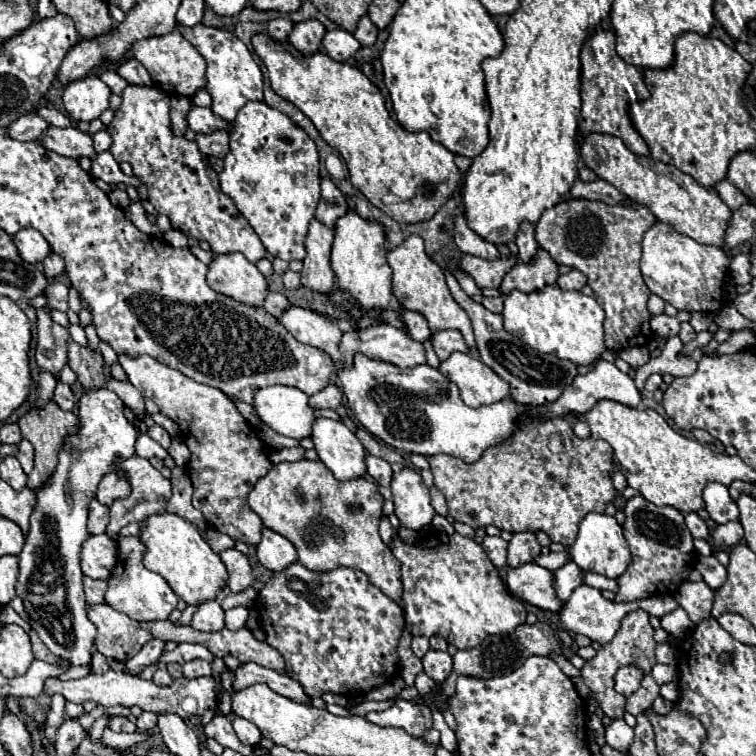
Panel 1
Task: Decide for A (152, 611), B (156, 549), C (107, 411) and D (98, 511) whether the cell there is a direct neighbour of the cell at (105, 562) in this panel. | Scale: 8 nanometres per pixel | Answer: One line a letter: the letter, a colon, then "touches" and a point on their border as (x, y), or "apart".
A: touches (117, 558)
B: apart
C: touches (80, 555)
D: touches (97, 534)

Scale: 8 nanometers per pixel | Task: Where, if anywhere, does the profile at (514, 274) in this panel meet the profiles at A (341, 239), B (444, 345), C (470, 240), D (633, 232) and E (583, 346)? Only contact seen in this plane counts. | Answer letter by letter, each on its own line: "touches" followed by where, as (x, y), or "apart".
A: apart
B: apart
C: apart
D: touches (550, 255)
E: touches (529, 292)

